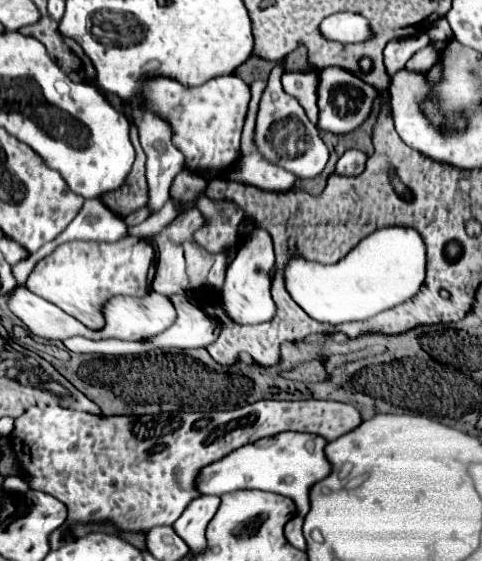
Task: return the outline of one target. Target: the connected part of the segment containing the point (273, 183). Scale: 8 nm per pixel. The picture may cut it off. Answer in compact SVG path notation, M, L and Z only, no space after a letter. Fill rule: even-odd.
M261 79L251 83L251 103L249 103L247 121L243 127L241 157L225 177L229 181L245 183L266 191L287 191L293 187L295 175L264 159L259 147L255 145L255 119L257 119L259 101L265 87L267 87L267 81L261 81Z

